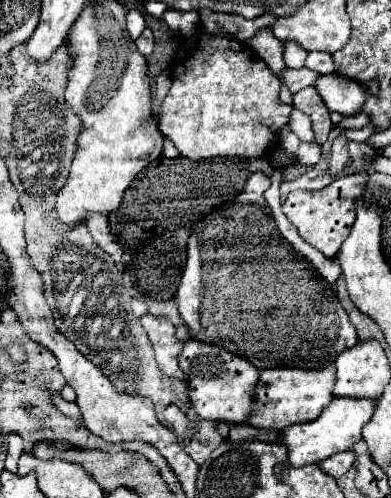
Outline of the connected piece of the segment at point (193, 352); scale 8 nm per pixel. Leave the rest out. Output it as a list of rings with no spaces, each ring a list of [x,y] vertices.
[[[189,340],[179,354],[179,366],[189,376],[189,398],[199,418],[215,422],[245,422],[255,408],[255,388],[259,382],[259,370],[245,358],[235,356],[215,344],[203,344]]]

